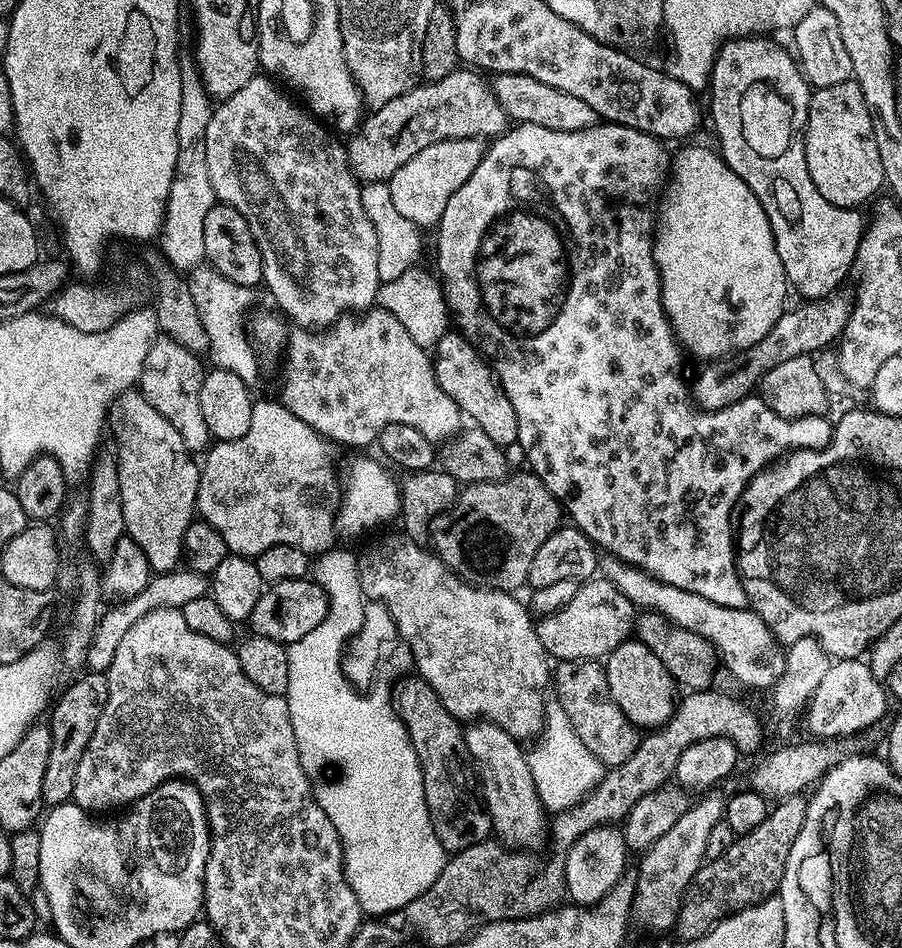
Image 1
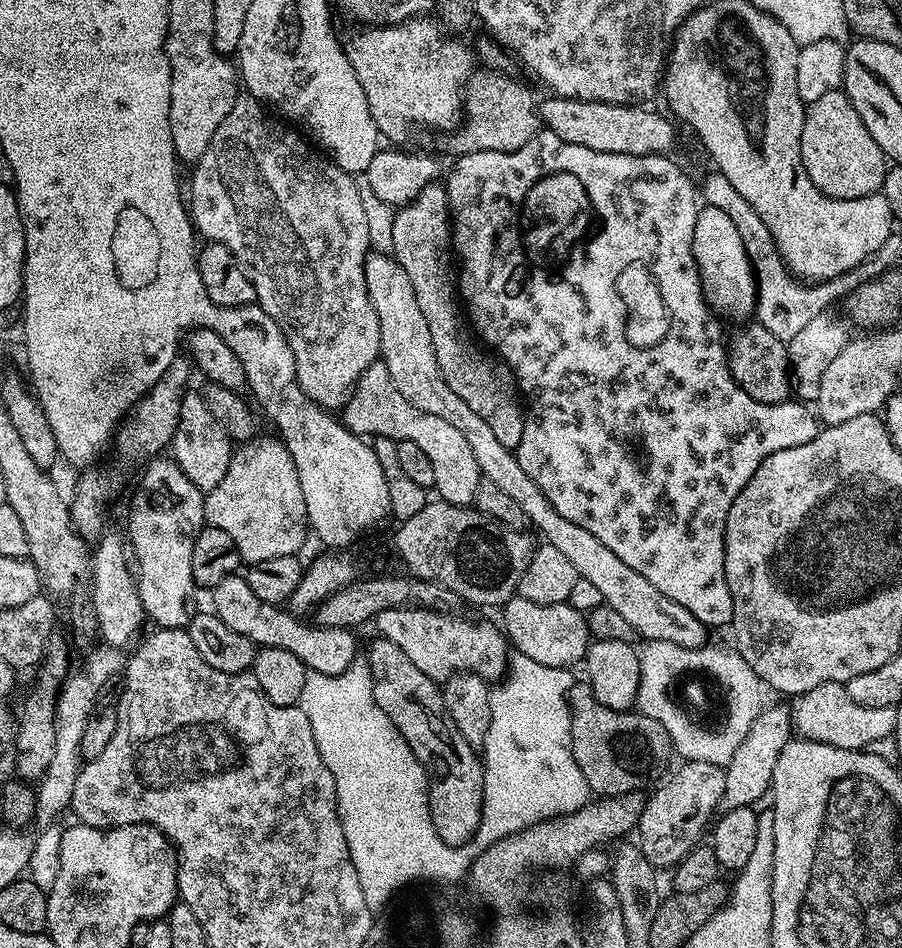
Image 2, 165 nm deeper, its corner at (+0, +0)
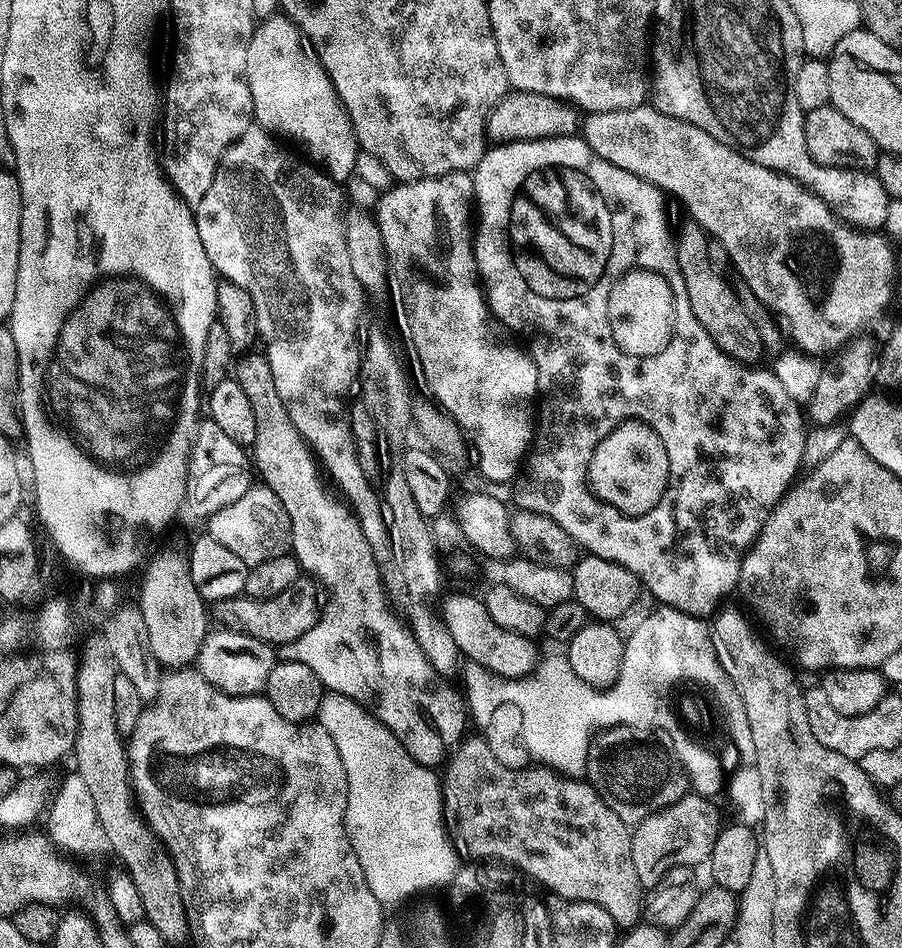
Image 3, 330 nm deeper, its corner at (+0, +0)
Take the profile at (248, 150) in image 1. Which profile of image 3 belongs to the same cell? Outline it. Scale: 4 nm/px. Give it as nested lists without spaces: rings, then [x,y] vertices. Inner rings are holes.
[[[253,126],[247,128],[238,139],[229,145],[222,154],[220,165],[216,168],[214,182],[210,182],[210,190],[206,190],[206,198],[202,198],[202,202],[198,202],[194,206],[198,238],[202,238],[202,246],[206,249],[206,258],[210,258],[213,269],[227,283],[242,286],[242,290],[246,290],[246,294],[250,294],[250,298],[254,298],[256,330],[259,339],[261,341],[264,339],[265,346],[263,345],[263,347],[266,349],[266,355],[270,362],[270,370],[274,370],[274,386],[278,389],[278,398],[282,398],[282,406],[286,406],[286,414],[290,414],[290,422],[294,422],[298,434],[304,436],[309,448],[315,452],[322,463],[323,469],[326,472],[328,470],[329,474],[332,475],[333,482],[340,487],[341,493],[339,492],[339,495],[347,501],[356,519],[360,521],[362,534],[366,534],[366,538],[371,544],[380,546],[380,544],[390,540],[386,508],[382,503],[382,496],[377,485],[369,480],[366,470],[362,470],[358,460],[356,443],[352,437],[352,425],[346,415],[346,408],[344,412],[344,399],[347,398],[351,388],[353,391],[357,387],[360,379],[360,357],[362,355],[362,324],[360,328],[360,319],[364,316],[364,299],[366,299],[364,287],[358,282],[358,278],[354,278],[354,274],[350,270],[350,250],[346,250],[346,234],[344,233],[346,196],[341,185],[333,180],[327,172],[307,159],[301,158],[299,160],[294,153],[287,152],[279,143],[283,144],[273,133],[266,132],[259,126]]]

